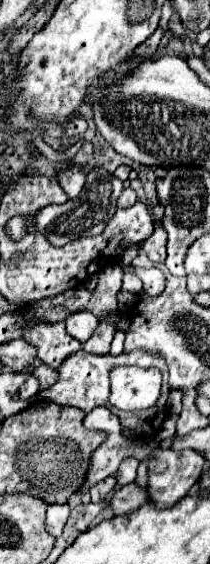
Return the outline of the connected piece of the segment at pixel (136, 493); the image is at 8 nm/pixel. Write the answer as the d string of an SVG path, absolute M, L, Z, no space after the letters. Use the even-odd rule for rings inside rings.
M135 483L131 485L123 485L113 497L111 497L111 511L113 515L129 515L131 511L135 511L137 507L141 507L143 503L147 503L147 491L137 487Z

